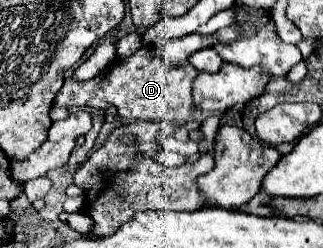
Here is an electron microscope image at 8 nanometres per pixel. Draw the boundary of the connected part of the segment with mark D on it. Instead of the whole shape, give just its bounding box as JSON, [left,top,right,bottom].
[55,46,197,122]

